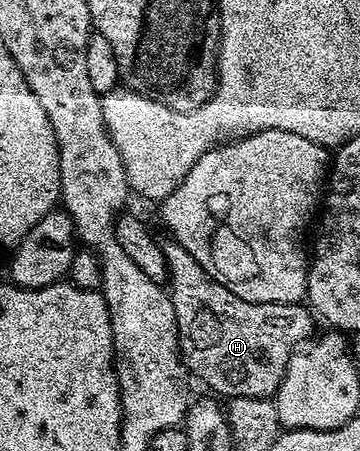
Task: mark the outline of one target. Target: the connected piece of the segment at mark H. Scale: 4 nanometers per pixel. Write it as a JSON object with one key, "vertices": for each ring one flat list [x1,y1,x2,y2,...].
{"vertices":[[164,242,163,256,169,272,169,294,177,317,179,351,183,354,188,372,194,378,196,375,205,386,212,387,216,396,227,395,231,399,265,399,274,396,285,377,285,369,291,356,300,345,306,344,312,338,311,330,316,323,312,312,299,303,254,303,237,297,218,281,211,279,209,273,205,273,205,269,201,269,201,265,197,265,197,261,189,257,189,253,180,243]]}

